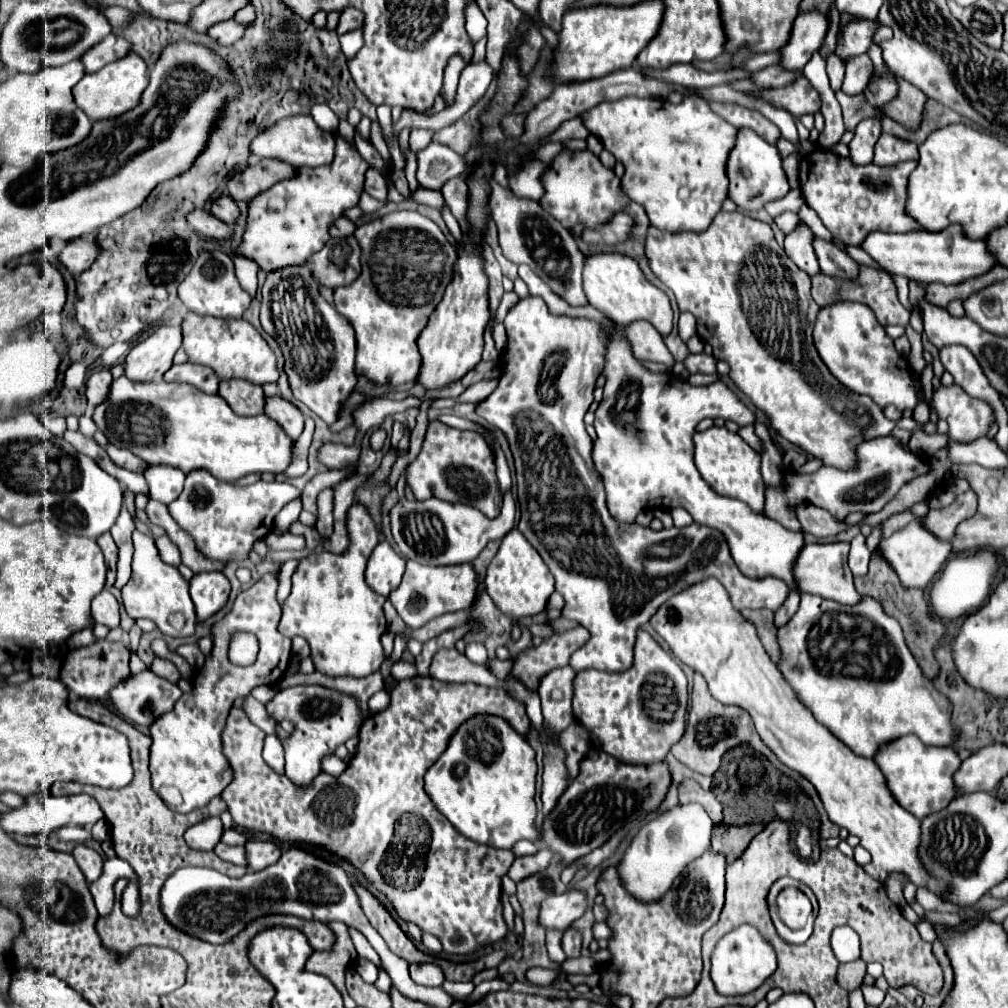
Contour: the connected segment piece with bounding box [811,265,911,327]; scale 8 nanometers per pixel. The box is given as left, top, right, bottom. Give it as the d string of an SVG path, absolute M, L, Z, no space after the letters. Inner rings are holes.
M860 265L859 279L857 281L841 281L837 277L827 277L823 273L817 273L811 281L813 281L813 291L811 291L813 293L813 299L821 307L831 305L835 301L859 301L859 303L869 305L875 311L877 321L881 325L901 325L901 327L907 327L909 325L911 313L899 303L895 281L882 269Z

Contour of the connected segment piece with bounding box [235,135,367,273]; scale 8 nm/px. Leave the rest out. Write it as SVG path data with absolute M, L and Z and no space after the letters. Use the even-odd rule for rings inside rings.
M337 135L337 149L331 165L315 169L301 167L293 179L285 179L249 201L247 231L243 243L235 251L255 259L267 273L277 267L305 263L327 243L329 225L341 217L345 209L357 205L365 171L367 161Z

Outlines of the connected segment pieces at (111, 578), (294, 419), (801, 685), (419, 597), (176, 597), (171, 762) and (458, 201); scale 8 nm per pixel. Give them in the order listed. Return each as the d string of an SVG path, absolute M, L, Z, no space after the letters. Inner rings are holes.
M103 533L103 535L97 537L95 541L97 541L97 545L101 547L101 551L103 551L103 555L105 555L105 563L107 563L107 585L105 585L105 587L109 589L109 587L113 587L113 583L115 583L115 571L117 571L117 545L115 545L111 533Z
M279 395L267 397L265 413L267 413L267 417L275 419L285 429L285 433L289 433L293 439L297 439L303 433L303 413L291 401L287 401Z
M801 593L801 605L787 625L779 627L777 643L781 649L777 667L799 701L855 755L873 757L881 743L909 733L917 735L925 745L947 747L953 741L953 727L949 721L951 703L921 673L917 661L905 645L899 623L893 617L887 617L879 601L875 601L873 597L863 595L863 601L859 601L859 605L839 605L837 601ZM825 611L845 611L849 615L871 617L871 621L875 621L875 625L879 625L879 629L883 629L883 633L887 633L887 637L895 641L895 649L899 649L899 673L895 673L891 681L863 681L863 677L859 677L859 681L851 681L851 677L823 677L823 673L815 673L815 665L811 665L811 655L807 653L807 633Z
M407 561L403 581L399 583L397 589L389 593L389 601L393 603L393 607L397 609L399 617L405 621L407 627L419 629L427 621L443 613L467 609L475 599L475 589L477 589L477 581L475 581L475 569L471 563L431 567L431 565L421 565L417 561Z
M133 531L133 573L129 583L121 589L123 607L129 617L145 617L151 619L157 629L167 637L191 637L197 627L197 615L193 609L193 601L189 597L189 581L179 573L177 567L167 565L155 547L155 539L143 535L141 531Z
M263 575L255 585L251 585L247 591L239 593L239 597L233 603L233 609L213 625L213 651L205 659L205 665L193 679L193 691L189 695L181 695L181 699L175 703L175 709L163 713L159 721L153 721L149 725L149 735L153 739L151 743L151 755L149 755L149 771L151 771L151 783L155 793L165 801L165 805L175 813L191 813L199 807L205 807L213 797L221 795L221 791L231 783L231 767L227 759L221 753L221 731L225 727L229 709L237 697L245 697L253 687L257 685L275 685L275 681L281 681L281 677L287 671L289 655L291 655L291 639L283 637L277 631L281 607L277 603L277 575ZM235 631L249 631L255 633L259 642L259 655L257 661L249 667L239 667L229 663L227 659L227 643Z
M454 177L447 181L441 189L452 214L457 219L461 230L469 232L469 223L466 220L468 208L468 187L461 177Z

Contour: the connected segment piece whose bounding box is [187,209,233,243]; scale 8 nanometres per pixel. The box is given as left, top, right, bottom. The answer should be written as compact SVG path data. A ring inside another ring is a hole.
M195 209L193 213L187 215L187 221L191 223L191 227L193 227L197 233L201 233L201 235L205 235L205 237L209 237L209 239L227 241L227 243L233 239L233 229L231 229L227 223L219 221L219 219L217 219L215 215L211 215L209 211Z

